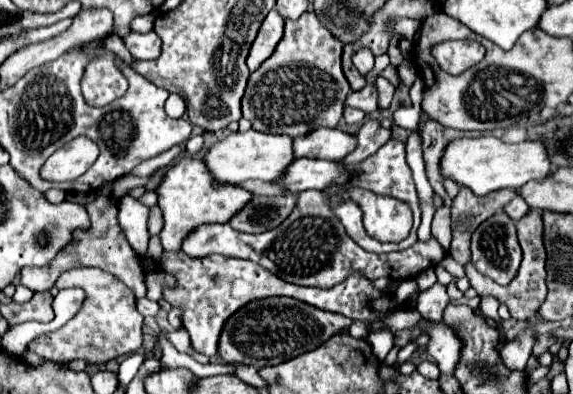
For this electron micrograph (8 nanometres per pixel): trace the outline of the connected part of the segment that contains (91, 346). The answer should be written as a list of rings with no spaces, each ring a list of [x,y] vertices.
[[[81,267],[67,271],[67,278],[58,278],[55,286],[61,290],[71,287],[81,287],[85,291],[85,301],[75,319],[67,325],[63,325],[59,331],[47,333],[37,337],[33,343],[29,343],[29,351],[47,357],[55,363],[65,363],[71,359],[85,359],[89,365],[107,363],[119,355],[138,351],[143,342],[143,317],[135,309],[135,295],[119,283],[113,275],[93,269],[93,267]]]

